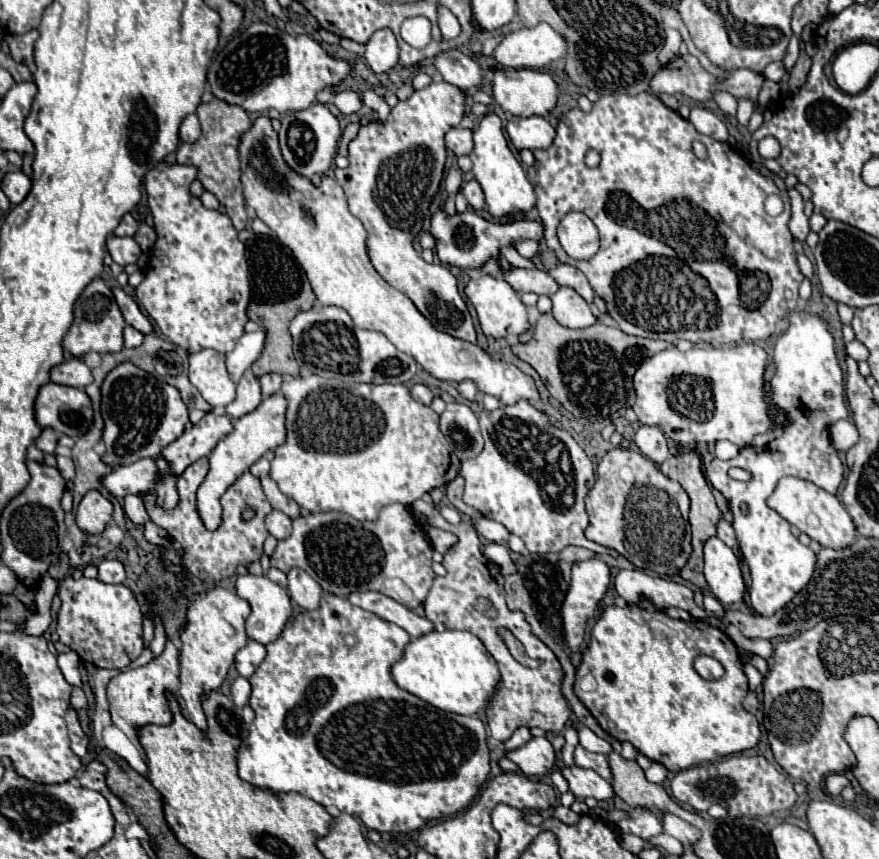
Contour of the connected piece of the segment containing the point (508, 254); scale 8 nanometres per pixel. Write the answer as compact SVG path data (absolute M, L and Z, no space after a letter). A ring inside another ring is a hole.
M513 247L502 248L501 253L514 267L535 269L535 265L530 260L520 256Z

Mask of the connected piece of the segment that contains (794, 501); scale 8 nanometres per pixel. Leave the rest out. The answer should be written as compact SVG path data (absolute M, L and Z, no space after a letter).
M786 476L778 482L778 488L774 490L774 494L768 500L768 506L774 508L782 518L786 518L792 526L796 526L800 532L808 534L812 540L816 540L822 548L834 548L834 550L842 550L844 546L852 546L852 542L856 542L856 528L854 522L848 514L848 510L838 502L838 498L818 486L814 486L812 482L794 478L794 476Z

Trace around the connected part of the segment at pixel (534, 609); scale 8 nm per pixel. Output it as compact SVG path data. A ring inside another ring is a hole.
M568 546L564 548L562 552L558 554L524 554L520 556L520 560L516 562L518 566L518 572L516 574L510 574L504 578L504 588L506 588L506 602L508 602L508 608L510 610L520 610L526 614L526 620L528 624L532 626L532 632L558 656L560 664L562 664L562 670L564 670L564 682L562 682L562 692L566 696L566 700L570 702L576 718L580 724L588 726L596 736L608 740L614 748L620 748L620 742L616 738L612 738L608 732L604 732L600 728L600 724L596 722L596 718L586 710L586 706L576 698L576 694L572 692L572 686L574 686L574 666L570 662L570 656L566 652L566 646L562 642L562 634L560 634L560 628L562 628L562 620L560 620L560 604L564 600L564 594L568 590L568 584L570 584L570 566L576 562L576 560L588 560L588 558L594 558L596 554L592 550L586 550L586 548L578 548L578 546Z

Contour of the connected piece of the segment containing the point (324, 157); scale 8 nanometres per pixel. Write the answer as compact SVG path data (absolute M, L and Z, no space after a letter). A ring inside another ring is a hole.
M314 104L306 110L300 112L288 112L282 116L282 128L278 132L278 142L280 142L280 152L284 162L296 170L296 174L308 178L314 186L320 186L322 176L328 172L328 168L334 162L336 150L338 150L338 140L342 136L338 120L330 114L330 110L322 104Z

